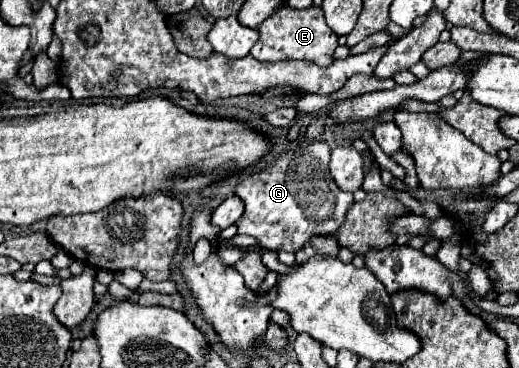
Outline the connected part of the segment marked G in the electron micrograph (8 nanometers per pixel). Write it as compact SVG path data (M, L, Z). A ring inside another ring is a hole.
M301 141L297 149L283 151L259 173L243 177L235 187L235 195L245 203L245 213L237 221L239 233L257 237L263 249L289 253L297 253L301 245L317 233L335 235L353 203L353 193L335 185L329 173L329 157L331 149L327 141Z

